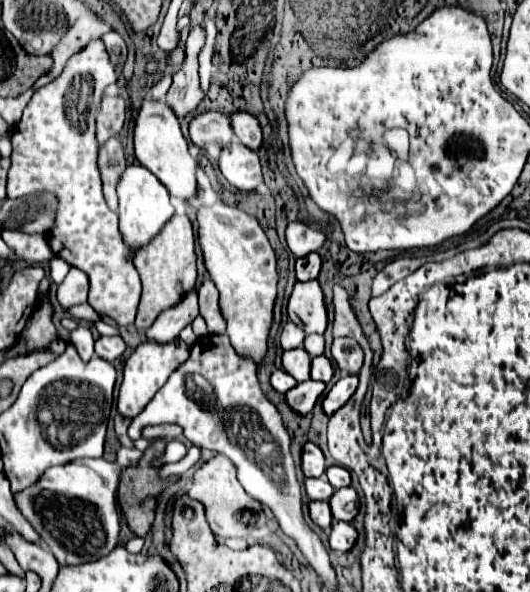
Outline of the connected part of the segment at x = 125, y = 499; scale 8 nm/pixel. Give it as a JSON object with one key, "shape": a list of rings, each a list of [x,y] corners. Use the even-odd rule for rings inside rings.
{"shape":[[[156,440],[154,444],[150,444],[144,452],[142,458],[138,460],[136,466],[126,466],[120,472],[120,486],[118,486],[118,504],[120,510],[124,514],[126,526],[136,534],[136,536],[146,536],[148,530],[152,528],[152,520],[154,520],[154,508],[156,508],[156,494],[164,488],[164,484],[168,480],[160,480],[156,476],[156,470],[150,468],[150,460],[154,456],[160,456],[164,452],[164,444],[166,440]]]}

